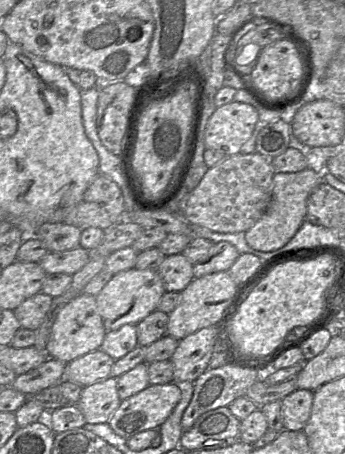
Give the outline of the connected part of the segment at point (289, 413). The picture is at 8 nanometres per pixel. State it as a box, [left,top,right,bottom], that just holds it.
[281,389,314,431]

